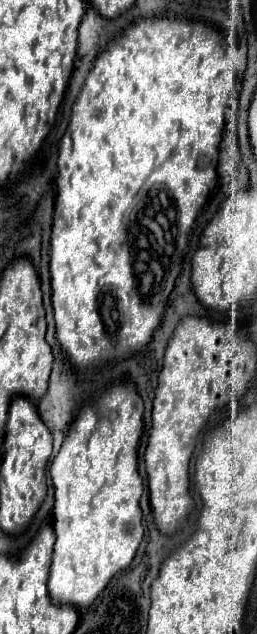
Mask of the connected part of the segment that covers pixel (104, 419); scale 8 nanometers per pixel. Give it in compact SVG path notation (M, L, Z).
M133 384L113 386L99 398L87 401L77 414L77 420L69 426L61 452L51 464L51 476L55 484L55 552L49 576L49 598L57 606L73 606L77 610L89 610L109 580L131 564L137 548L143 540L145 528L141 524L143 512L139 498L143 494L143 480L137 470L137 446L143 434L143 400L135 392Z

